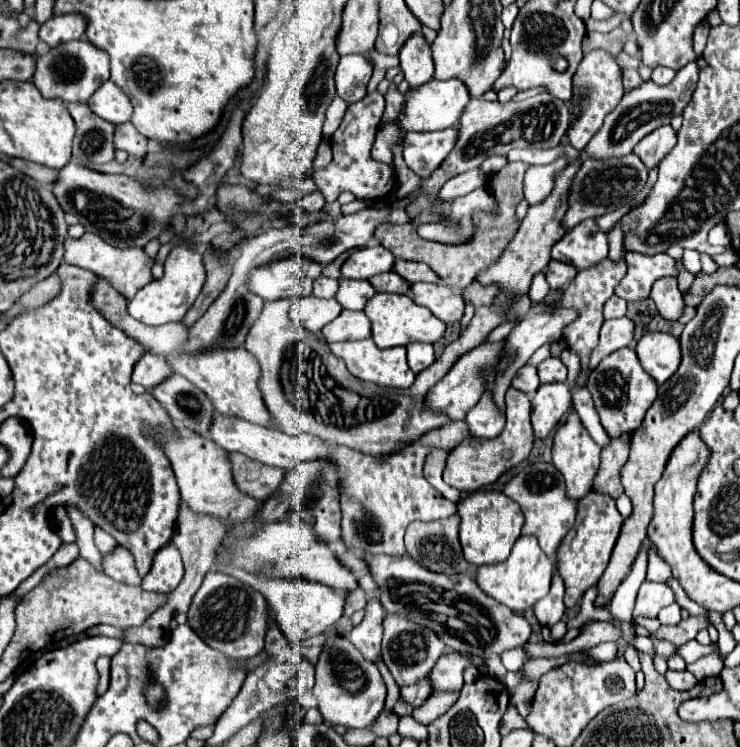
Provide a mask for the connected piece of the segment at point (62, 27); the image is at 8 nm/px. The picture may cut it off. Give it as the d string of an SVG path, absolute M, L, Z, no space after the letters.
M63 14L63 16L53 16L51 20L47 20L41 30L39 30L39 38L43 42L47 42L49 46L57 46L61 42L69 42L69 40L77 40L83 38L87 28L87 18L81 14Z

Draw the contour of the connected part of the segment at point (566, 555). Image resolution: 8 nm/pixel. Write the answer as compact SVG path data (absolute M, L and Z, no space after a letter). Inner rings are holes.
M589 492L585 498L577 502L577 520L575 526L569 530L569 534L563 538L559 550L557 550L557 570L565 580L565 606L573 608L577 600L583 596L583 592L597 584L601 574L605 572L613 546L619 538L623 526L623 518L615 506L615 500L611 496L603 496L599 492Z

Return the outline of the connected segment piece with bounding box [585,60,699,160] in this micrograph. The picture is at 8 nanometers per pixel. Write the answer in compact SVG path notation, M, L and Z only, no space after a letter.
M697 60L685 64L677 76L673 78L671 84L667 86L657 86L651 80L641 84L639 88L627 92L623 96L623 100L619 102L619 106L615 108L615 112L611 112L605 118L603 128L593 136L591 144L587 144L585 152L589 158L597 158L597 160L607 160L607 158L619 158L625 154L631 154L631 150L635 148L635 144L645 138L649 132L653 132L655 128L663 126L663 124L671 124L673 116L679 116L685 106L691 100L691 90L695 92L695 84L699 78L699 66Z

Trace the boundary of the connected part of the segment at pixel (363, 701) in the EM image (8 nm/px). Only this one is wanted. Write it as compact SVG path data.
M331 638L315 666L313 694L325 722L345 728L367 728L377 720L385 702L385 682L375 664L367 662L347 638Z

